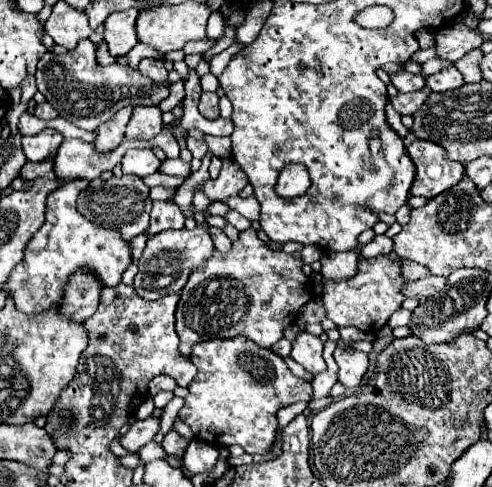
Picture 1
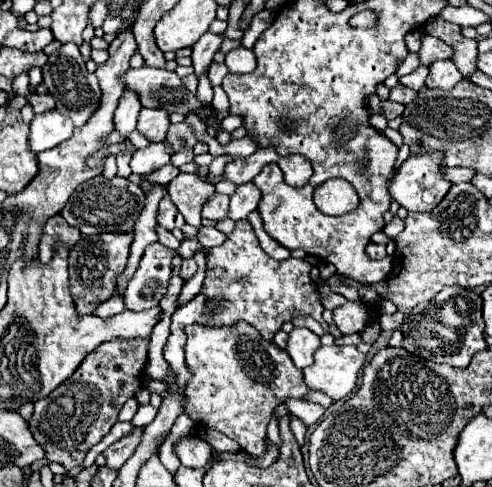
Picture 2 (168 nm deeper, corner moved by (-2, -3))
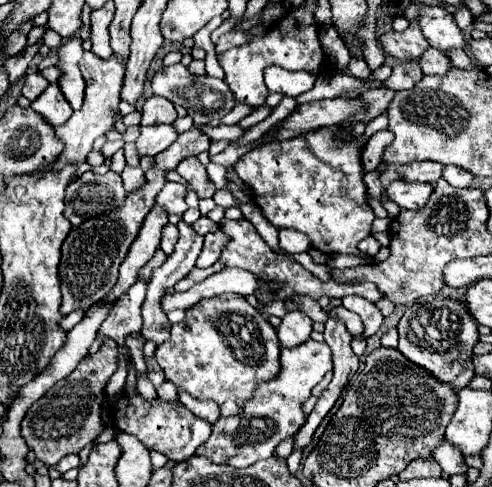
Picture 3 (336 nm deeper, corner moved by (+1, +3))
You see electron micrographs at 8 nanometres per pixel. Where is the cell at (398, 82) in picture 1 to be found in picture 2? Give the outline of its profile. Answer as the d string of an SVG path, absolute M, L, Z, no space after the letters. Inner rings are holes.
M397 84L397 86L391 90L391 94L389 94L387 100L391 100L391 102L399 102L399 104L407 104L407 102L411 102L411 98L415 98L415 94L417 94L415 90Z

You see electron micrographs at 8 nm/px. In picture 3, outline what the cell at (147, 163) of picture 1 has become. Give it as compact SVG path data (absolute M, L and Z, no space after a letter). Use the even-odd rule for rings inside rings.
M142 126L140 138L136 140L138 156L156 156L164 152L178 138L174 126Z

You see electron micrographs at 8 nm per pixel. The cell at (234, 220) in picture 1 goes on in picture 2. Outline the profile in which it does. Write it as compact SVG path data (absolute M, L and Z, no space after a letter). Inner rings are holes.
M215 192L211 198L205 200L201 216L211 218L211 220L223 220L227 218L227 208L229 208L229 196Z

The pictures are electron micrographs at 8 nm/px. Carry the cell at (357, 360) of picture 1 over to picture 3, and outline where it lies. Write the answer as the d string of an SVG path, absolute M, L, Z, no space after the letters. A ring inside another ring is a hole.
M308 340L296 348L282 348L280 354L282 370L276 380L262 382L256 388L252 400L242 404L242 412L230 418L218 418L212 426L212 434L196 456L214 460L216 464L228 464L234 468L248 468L258 460L270 458L276 446L290 434L296 434L304 424L302 404L310 396L310 390L332 370L332 350L326 342Z

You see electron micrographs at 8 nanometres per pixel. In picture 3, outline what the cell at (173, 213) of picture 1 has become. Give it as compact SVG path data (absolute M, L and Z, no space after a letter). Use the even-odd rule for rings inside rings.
M166 182L164 188L156 196L156 204L160 204L168 214L182 216L188 210L188 206L184 202L184 194L186 194L186 188L182 184Z

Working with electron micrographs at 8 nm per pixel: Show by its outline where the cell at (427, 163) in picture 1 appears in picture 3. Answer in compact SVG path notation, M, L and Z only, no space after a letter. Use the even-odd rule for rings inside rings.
M394 180L388 186L388 196L394 200L400 208L416 210L424 208L428 198L432 196L434 186L428 182L406 182L406 180Z

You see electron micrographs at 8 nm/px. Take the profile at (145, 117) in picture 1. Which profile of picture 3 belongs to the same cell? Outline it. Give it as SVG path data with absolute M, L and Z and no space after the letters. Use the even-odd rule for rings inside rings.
M160 96L146 98L146 102L142 106L142 126L172 124L174 120L176 120L176 110L168 100L164 100Z

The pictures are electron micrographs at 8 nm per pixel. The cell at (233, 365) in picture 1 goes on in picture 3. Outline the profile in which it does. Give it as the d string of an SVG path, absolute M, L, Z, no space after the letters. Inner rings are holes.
M222 294L202 300L186 312L182 322L172 324L172 338L158 346L156 360L176 388L188 392L196 400L214 400L220 406L220 416L234 416L242 408L238 404L240 400L250 400L260 382L274 380L280 374L280 342L266 316L262 316L242 296Z

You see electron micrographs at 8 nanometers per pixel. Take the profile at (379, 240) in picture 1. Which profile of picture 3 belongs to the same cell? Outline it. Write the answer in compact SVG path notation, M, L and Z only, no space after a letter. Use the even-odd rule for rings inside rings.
M368 236L358 244L358 248L360 248L360 252L364 252L368 256L376 256L378 250L380 250L380 244L374 240L374 236Z

